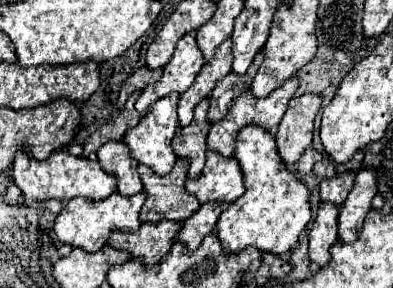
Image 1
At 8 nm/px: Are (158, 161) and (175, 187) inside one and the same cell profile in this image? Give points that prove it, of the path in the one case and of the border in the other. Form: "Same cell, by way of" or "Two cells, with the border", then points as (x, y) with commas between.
Two cells, with the border (140, 164), (148, 165), (157, 175), (165, 176), (171, 172), (178, 158)

